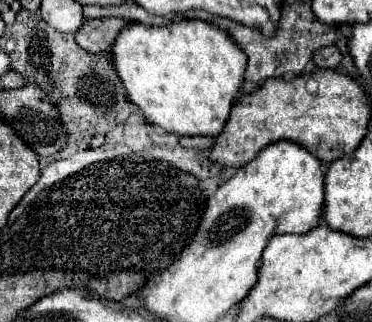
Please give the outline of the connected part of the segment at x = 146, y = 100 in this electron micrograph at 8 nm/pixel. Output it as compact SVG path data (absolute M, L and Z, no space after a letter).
M184 19L164 27L130 23L112 45L112 63L122 85L126 87L128 99L144 113L148 123L160 125L164 131L178 135L208 137L214 137L224 129L246 71L246 55L240 51L240 47L236 47L236 43L218 27L200 19Z

